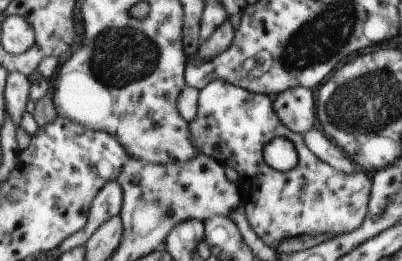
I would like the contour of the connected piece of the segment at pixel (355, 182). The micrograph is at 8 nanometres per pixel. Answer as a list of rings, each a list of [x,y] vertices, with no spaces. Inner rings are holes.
[[[213,80],[205,88],[198,90],[197,113],[190,126],[191,141],[198,154],[212,157],[224,166],[233,168],[238,175],[237,193],[246,213],[247,223],[264,243],[277,243],[281,239],[303,235],[339,235],[359,228],[365,219],[365,205],[369,195],[369,179],[361,169],[345,175],[333,169],[328,163],[317,159],[303,143],[302,134],[287,129],[271,111],[271,98],[251,93],[225,80]],[[275,137],[284,137],[293,143],[298,160],[297,165],[286,172],[273,169],[263,161],[261,149]]]

